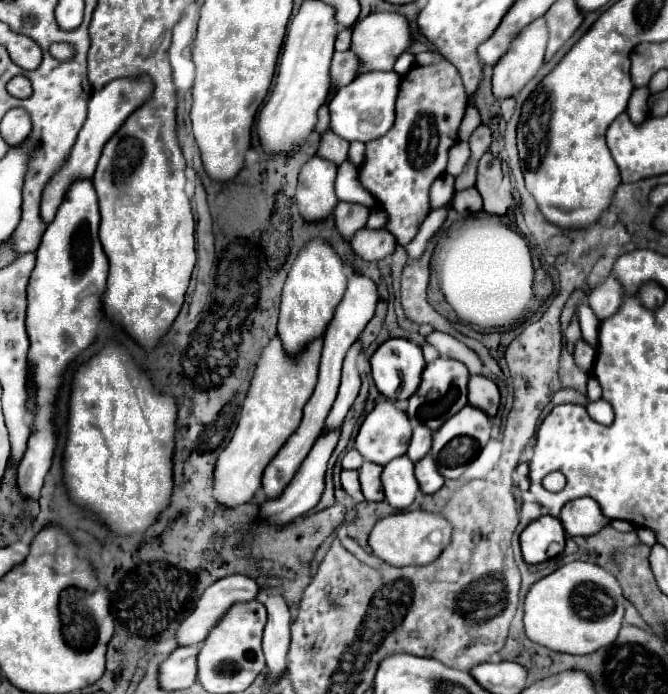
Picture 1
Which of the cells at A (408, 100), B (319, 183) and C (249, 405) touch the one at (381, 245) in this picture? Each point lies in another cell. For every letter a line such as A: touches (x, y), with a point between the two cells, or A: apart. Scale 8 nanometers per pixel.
A: touches (391, 235)
B: apart
C: apart

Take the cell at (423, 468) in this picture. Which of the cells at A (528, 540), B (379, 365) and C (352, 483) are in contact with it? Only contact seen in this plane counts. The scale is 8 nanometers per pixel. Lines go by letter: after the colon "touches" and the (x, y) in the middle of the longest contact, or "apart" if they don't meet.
A: apart
B: apart
C: apart

